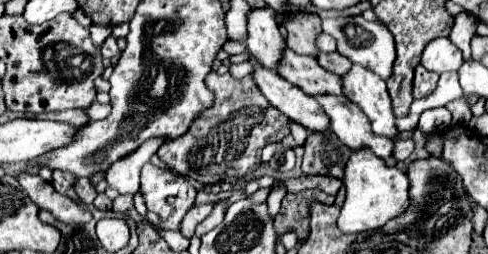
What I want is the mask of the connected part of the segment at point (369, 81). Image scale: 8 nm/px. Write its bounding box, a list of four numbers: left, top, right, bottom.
[343,64,399,138]

